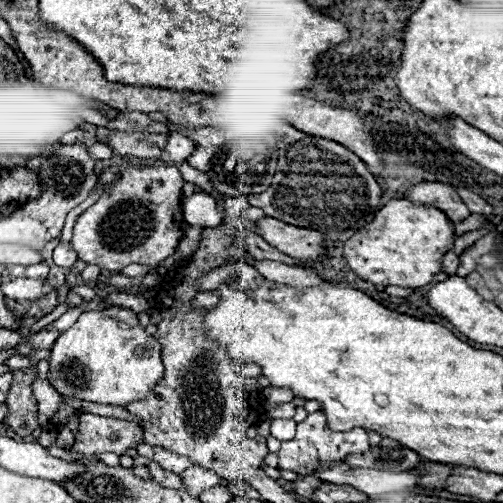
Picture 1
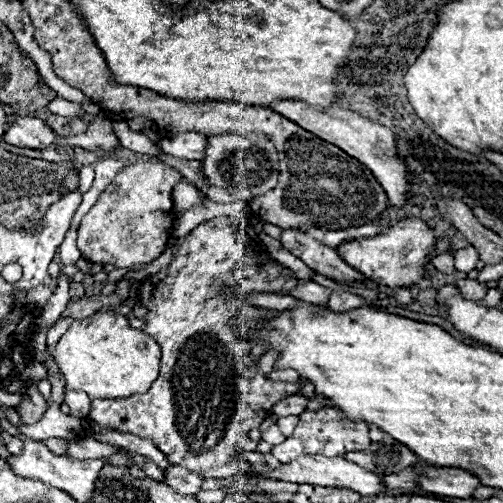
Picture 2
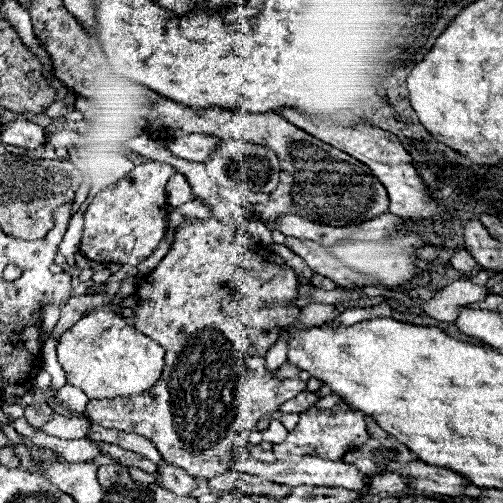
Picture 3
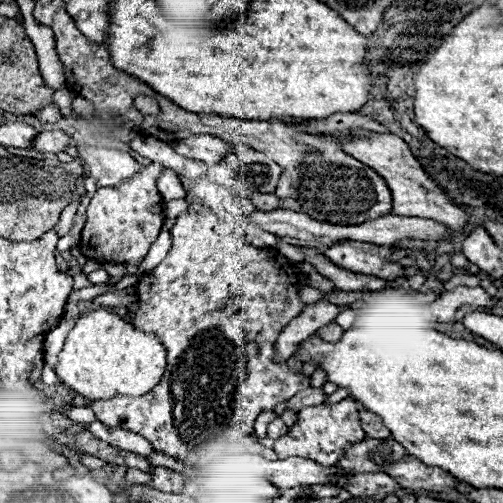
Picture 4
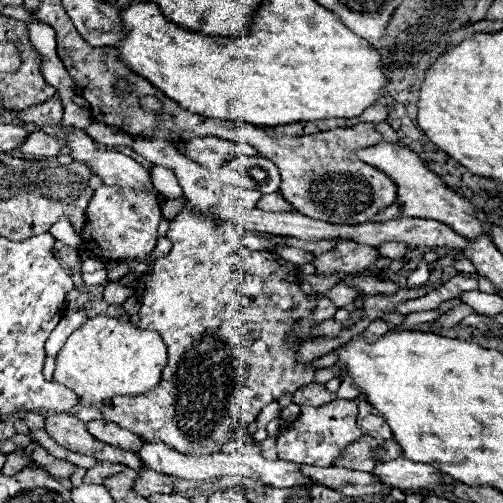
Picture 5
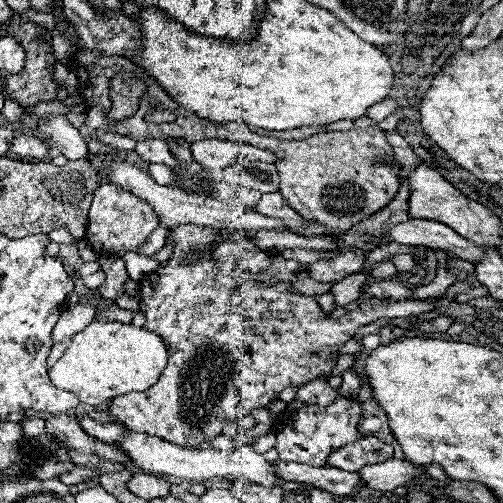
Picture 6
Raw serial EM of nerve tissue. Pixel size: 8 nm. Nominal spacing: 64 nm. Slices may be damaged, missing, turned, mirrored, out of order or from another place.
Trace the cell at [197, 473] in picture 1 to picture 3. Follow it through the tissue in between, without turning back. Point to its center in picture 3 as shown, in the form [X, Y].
[171, 477]

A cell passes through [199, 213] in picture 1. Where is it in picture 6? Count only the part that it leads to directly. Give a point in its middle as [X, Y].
[163, 175]

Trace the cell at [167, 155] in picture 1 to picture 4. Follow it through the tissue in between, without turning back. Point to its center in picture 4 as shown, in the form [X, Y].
[209, 150]

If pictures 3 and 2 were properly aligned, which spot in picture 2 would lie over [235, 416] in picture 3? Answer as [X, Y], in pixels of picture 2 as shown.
[235, 416]

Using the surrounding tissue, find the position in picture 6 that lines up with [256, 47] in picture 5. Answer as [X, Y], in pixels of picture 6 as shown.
[256, 47]

